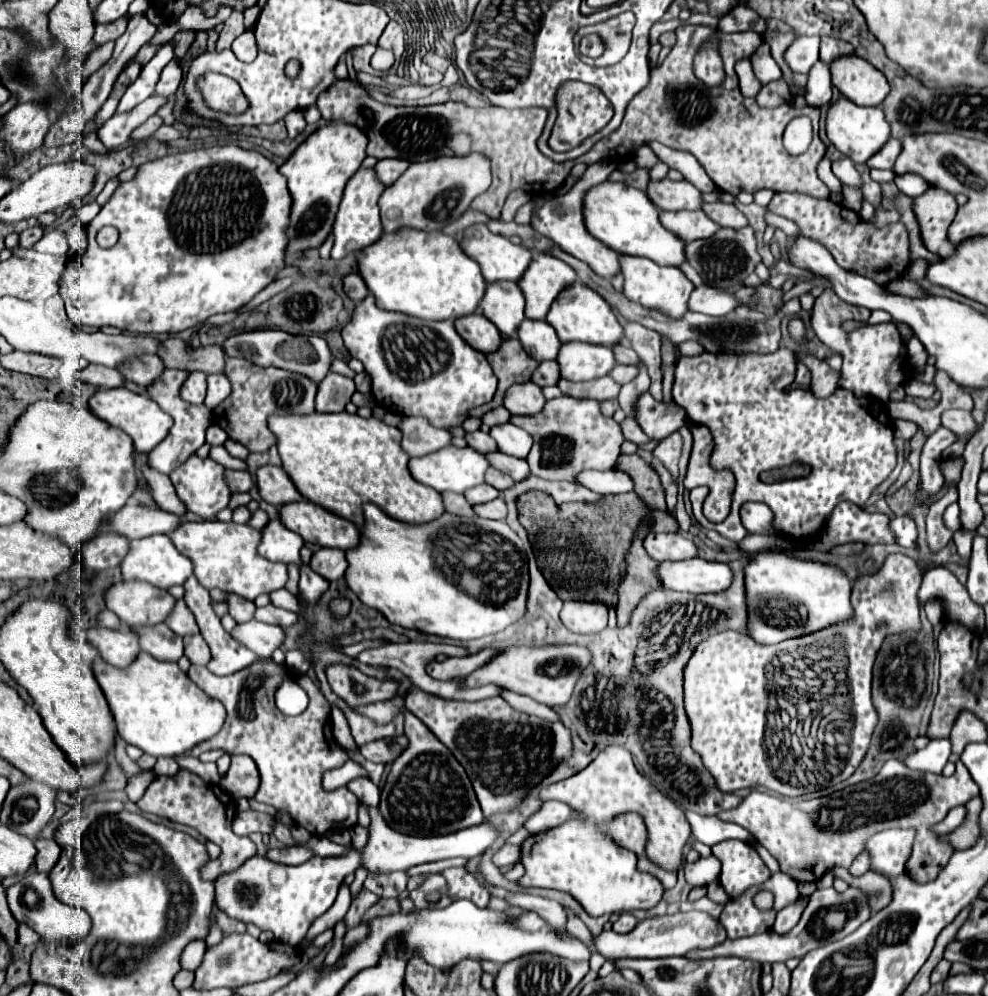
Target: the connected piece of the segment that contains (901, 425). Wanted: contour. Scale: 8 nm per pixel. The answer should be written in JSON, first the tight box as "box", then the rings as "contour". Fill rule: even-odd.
{"box":[894,420,917,439],"contour":[[[895,420],[894,421],[894,437],[901,439],[909,439],[913,437],[917,431],[917,425],[911,421]]]}

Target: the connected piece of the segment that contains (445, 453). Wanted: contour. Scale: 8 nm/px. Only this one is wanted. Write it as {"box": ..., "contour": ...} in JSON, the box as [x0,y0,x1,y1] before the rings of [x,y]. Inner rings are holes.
{"box":[409,445,489,493],"contour":[[[455,445],[451,447],[443,447],[427,457],[419,457],[419,459],[411,459],[409,461],[409,471],[411,475],[423,483],[423,485],[429,485],[433,489],[437,489],[439,493],[445,493],[445,491],[453,491],[453,493],[465,493],[467,489],[471,487],[477,487],[481,483],[485,483],[485,473],[489,469],[489,461],[483,453],[471,449],[471,447],[465,447],[465,449],[459,449]]]}

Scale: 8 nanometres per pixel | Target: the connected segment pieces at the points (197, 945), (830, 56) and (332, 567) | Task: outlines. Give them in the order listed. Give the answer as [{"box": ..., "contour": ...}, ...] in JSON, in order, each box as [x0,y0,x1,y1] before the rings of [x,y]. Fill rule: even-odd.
[{"box":[181,939,207,971],"contour":[[[203,939],[191,941],[191,943],[183,949],[183,953],[181,953],[181,969],[195,971],[195,969],[201,965],[201,961],[203,961],[205,949],[207,949],[207,945],[205,945]]]},{"box":[821,37,853,65],"contour":[[[831,37],[821,39],[821,61],[825,65],[831,65],[835,59],[851,55],[851,53],[853,53],[853,47],[849,43],[845,43],[845,41],[831,39]]]},{"box":[309,547,347,581],"contour":[[[321,547],[319,551],[313,553],[309,567],[311,567],[315,573],[319,573],[323,579],[327,579],[327,581],[341,579],[341,577],[345,575],[345,571],[347,571],[345,551]]]}]

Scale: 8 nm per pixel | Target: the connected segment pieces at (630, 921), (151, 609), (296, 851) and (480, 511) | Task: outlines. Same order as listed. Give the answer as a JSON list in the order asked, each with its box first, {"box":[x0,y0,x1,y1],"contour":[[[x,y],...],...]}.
[{"box":[613,913,637,933],"contour":[[[621,913],[619,919],[613,923],[613,931],[615,933],[629,933],[633,931],[637,925],[637,919],[631,913]]]},{"box":[105,581,177,627],"contour":[[[121,581],[105,593],[107,609],[111,609],[129,627],[151,627],[165,623],[167,617],[171,615],[171,609],[175,607],[175,601],[177,599],[169,591],[155,589],[153,585],[147,585],[143,581]]]},{"box":[267,847,313,865],"contour":[[[283,847],[283,849],[267,851],[267,859],[273,863],[281,863],[281,865],[301,865],[309,857],[313,857],[311,851],[303,847]]]},{"box":[475,497,507,521],"contour":[[[497,497],[495,501],[489,501],[489,503],[483,503],[483,505],[475,505],[475,513],[479,517],[485,517],[485,519],[505,521],[505,517],[507,517],[507,505],[505,505],[503,497]]]}]

